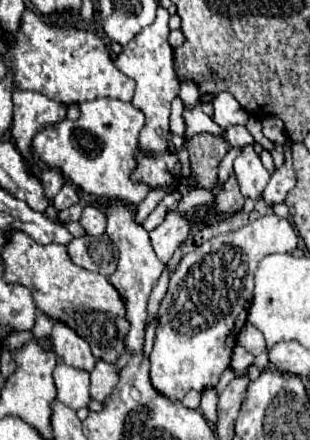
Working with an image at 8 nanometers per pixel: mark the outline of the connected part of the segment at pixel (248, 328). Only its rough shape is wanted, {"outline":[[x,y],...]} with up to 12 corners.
{"outline":[[250,322],[238,344],[254,356],[266,350],[262,334]]}

